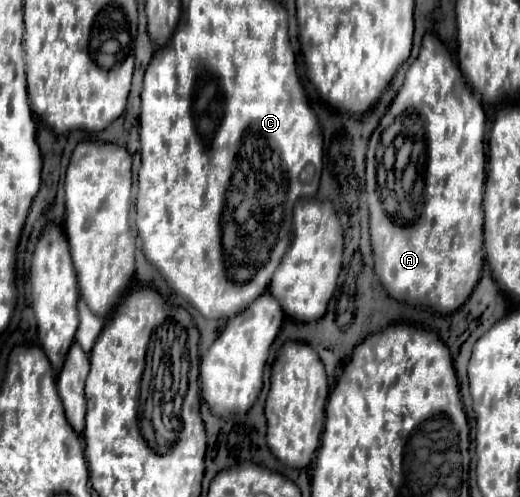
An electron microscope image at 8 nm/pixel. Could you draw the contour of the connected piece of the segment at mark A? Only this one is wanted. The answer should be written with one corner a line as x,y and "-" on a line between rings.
427,33
423,37
423,45
421,45
421,51
419,51
419,57
413,61
413,65
407,69
407,75
405,75
405,81
399,89
399,93
395,95
393,103
389,105
389,109
385,111
383,115
383,123
381,127
377,129
377,137
373,137
373,141
369,141
369,145
375,145
379,143
381,139
381,133
391,125
395,123
397,117
401,117
403,113
407,111
413,111
419,113
423,117
423,125
425,125
425,147
427,147
427,171
425,171
425,189
423,189
423,215
419,215
419,219
415,219
415,223
409,223
407,227
403,227
401,223
391,223
391,219
387,219
387,215
383,215
381,211
381,203
379,199
375,197
375,191
373,187
369,187
369,225
371,225
371,245
373,245
373,257
375,257
375,273
377,277
381,279
383,287
389,291
389,295
397,301
407,301
409,305
423,305
423,307
429,307
437,313
453,313
457,311
465,299
471,295
473,287
477,285
479,277
481,277
481,269
483,269
483,263
485,263
485,249
483,249
483,183
485,183
485,111
475,95
475,91
471,91
471,87
467,87
467,81
463,79
463,73
459,71
457,63
453,61
447,45
437,37
437,35
431,35

